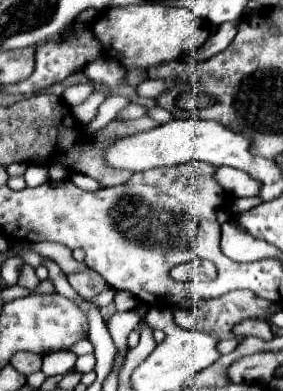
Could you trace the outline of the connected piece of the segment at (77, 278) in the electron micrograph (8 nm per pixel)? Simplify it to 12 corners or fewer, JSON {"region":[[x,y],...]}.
{"region":[[90,267],[68,275],[68,283],[82,297],[98,295],[106,283]]}

